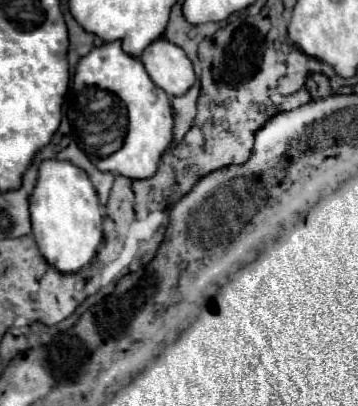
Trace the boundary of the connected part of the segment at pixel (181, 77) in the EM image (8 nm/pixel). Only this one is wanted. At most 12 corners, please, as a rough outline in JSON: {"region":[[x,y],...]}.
{"region":[[153,41],[139,59],[169,97],[187,93],[195,71],[185,51]]}

